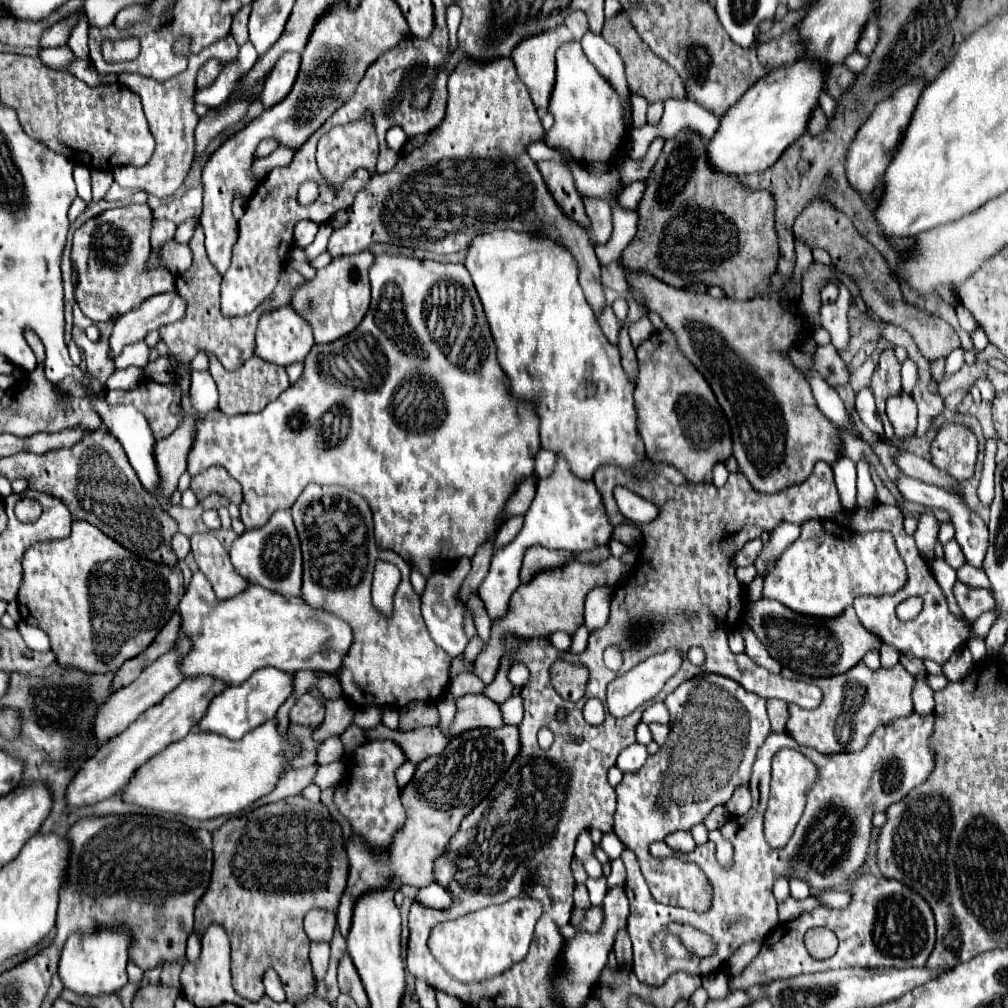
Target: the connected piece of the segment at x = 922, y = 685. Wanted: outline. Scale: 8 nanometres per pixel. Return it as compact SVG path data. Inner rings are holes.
M927 673L915 675L915 687L913 687L913 705L917 713L933 713L935 701L933 701L933 689L927 685Z

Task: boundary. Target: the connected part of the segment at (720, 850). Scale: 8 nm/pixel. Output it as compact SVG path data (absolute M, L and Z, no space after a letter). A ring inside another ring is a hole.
M725 839L723 845L717 845L717 859L723 867L729 867L731 865L731 859L733 859L733 845Z

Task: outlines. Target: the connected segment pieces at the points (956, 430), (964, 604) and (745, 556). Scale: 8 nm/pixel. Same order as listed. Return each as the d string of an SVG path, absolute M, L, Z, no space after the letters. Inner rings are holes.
M945 425L933 441L931 455L933 455L933 465L937 469L949 471L949 475L953 475L955 479L961 479L961 481L969 479L973 475L975 461L977 461L977 439L969 429L965 429L961 425Z
M957 581L953 591L955 591L955 599L957 599L959 607L963 609L965 617L969 617L969 621L975 621L981 613L995 607L995 599L989 589L973 589L971 587L971 591L969 591L969 587L965 583Z
M753 539L753 541L749 541L737 555L735 555L735 565L737 567L747 567L747 565L753 565L755 563L755 559L759 557L759 553L761 553L761 549L763 549L763 541L761 539Z

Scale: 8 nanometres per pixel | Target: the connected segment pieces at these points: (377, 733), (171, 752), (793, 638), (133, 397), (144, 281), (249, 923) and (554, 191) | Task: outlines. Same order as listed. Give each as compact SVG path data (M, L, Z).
M380 724L373 729L366 729L365 734L370 740L389 739L389 741L397 743L403 749L407 761L411 761L415 765L421 763L423 759L427 759L429 755L443 751L447 745L443 735L439 733L439 727L425 727L425 729L403 733L403 731L390 730Z
M277 719L249 731L239 741L195 729L181 741L157 753L135 773L125 787L125 801L191 819L235 815L257 799L269 795L283 773L289 771L291 761L299 751L301 745L293 735L281 735L277 731Z
M761 599L747 605L745 623L757 633L757 637L775 661L807 677L841 675L855 667L867 651L881 647L881 639L877 639L861 625L853 607L847 607L847 611L837 617L823 619L795 613L779 601Z
M143 381L139 383L137 389L131 391L107 391L107 401L111 405L131 403L139 407L147 417L157 441L169 437L175 431L175 427L181 423L181 417L175 417L169 411L169 405L177 399L179 399L177 389L171 391L169 387L159 385L155 381Z
M127 205L117 209L107 209L101 215L85 221L73 235L73 249L71 249L71 267L77 271L77 285L75 285L75 301L93 323L109 321L115 313L123 315L133 307L139 307L151 295L175 291L175 277L169 271L145 271L143 265L149 257L149 231L151 231L153 211L149 205Z
M289 797L271 805L249 811L247 815L229 819L213 831L213 871L205 895L195 905L195 929L203 933L211 923L225 927L231 939L233 979L237 993L249 1001L263 997L263 973L273 967L285 987L287 1001L299 1003L315 991L315 979L309 960L310 940L303 931L303 917L309 909L337 911L339 899L347 885L349 861L341 825L329 815L323 803L311 803L303 797Z
M541 161L541 163L537 163L537 167L539 167L553 199L557 201L557 205L561 205L561 209L571 219L575 219L577 223L583 223L583 227L589 229L589 217L585 215L583 201L581 201L577 187L575 187L569 167L559 161Z

